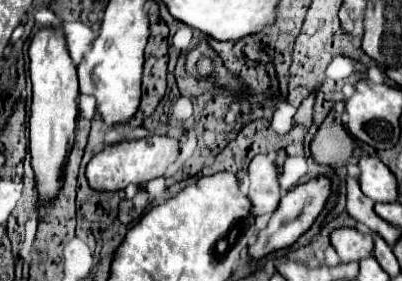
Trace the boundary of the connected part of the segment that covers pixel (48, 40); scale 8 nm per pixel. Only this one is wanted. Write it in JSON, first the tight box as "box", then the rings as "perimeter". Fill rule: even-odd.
{"box":[28,28,78,206],"perimeter":[[[42,28],[30,44],[30,80],[32,80],[32,108],[28,122],[28,140],[32,168],[36,174],[36,194],[38,206],[50,204],[60,190],[66,156],[72,150],[76,134],[76,96],[78,96],[78,76],[76,66],[66,50],[64,36],[54,28]]]}

